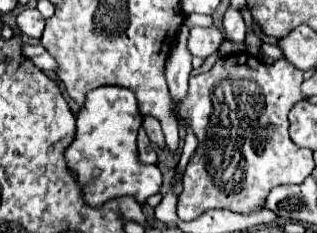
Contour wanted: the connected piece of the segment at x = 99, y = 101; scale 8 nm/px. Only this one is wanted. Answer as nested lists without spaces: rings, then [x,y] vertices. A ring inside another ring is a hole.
[[[100,86],[88,92],[86,104],[78,110],[76,114],[78,128],[72,144],[66,148],[66,164],[70,172],[76,176],[78,186],[82,186],[82,198],[90,208],[100,208],[102,204],[114,200],[114,198],[124,198],[132,196],[136,198],[138,204],[146,204],[146,200],[154,194],[160,192],[162,188],[162,172],[158,166],[148,166],[142,164],[138,158],[138,144],[136,136],[142,126],[142,114],[138,112],[138,102],[136,96],[130,88],[122,86]]]

